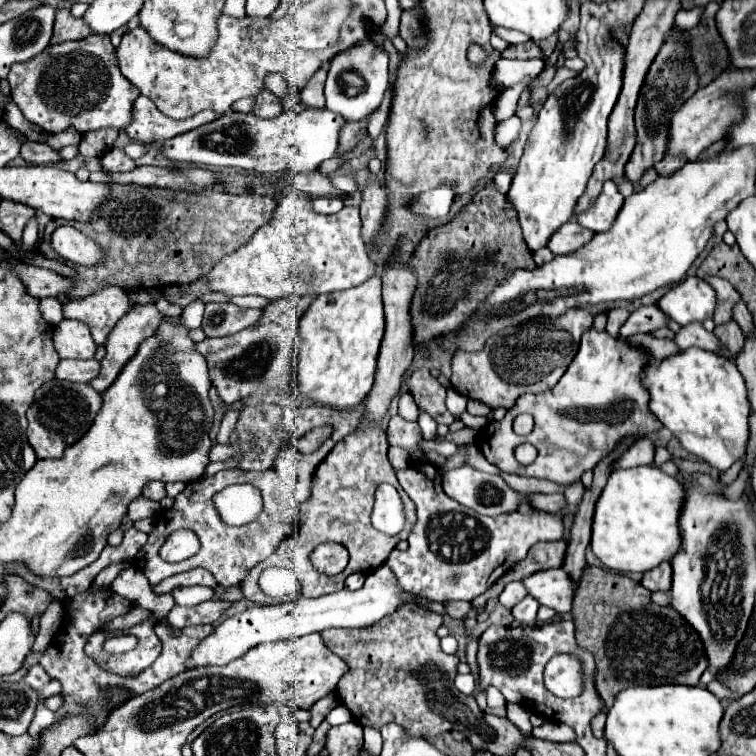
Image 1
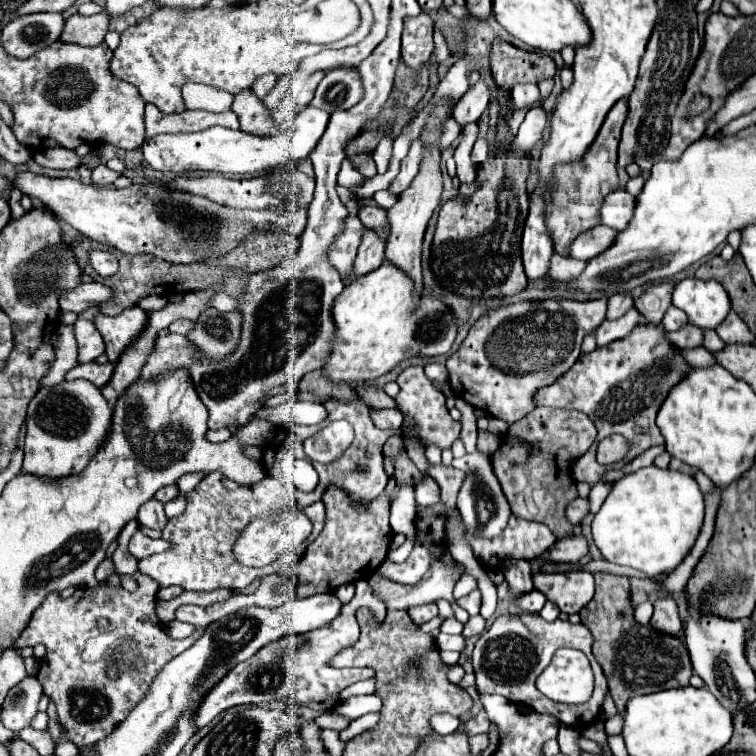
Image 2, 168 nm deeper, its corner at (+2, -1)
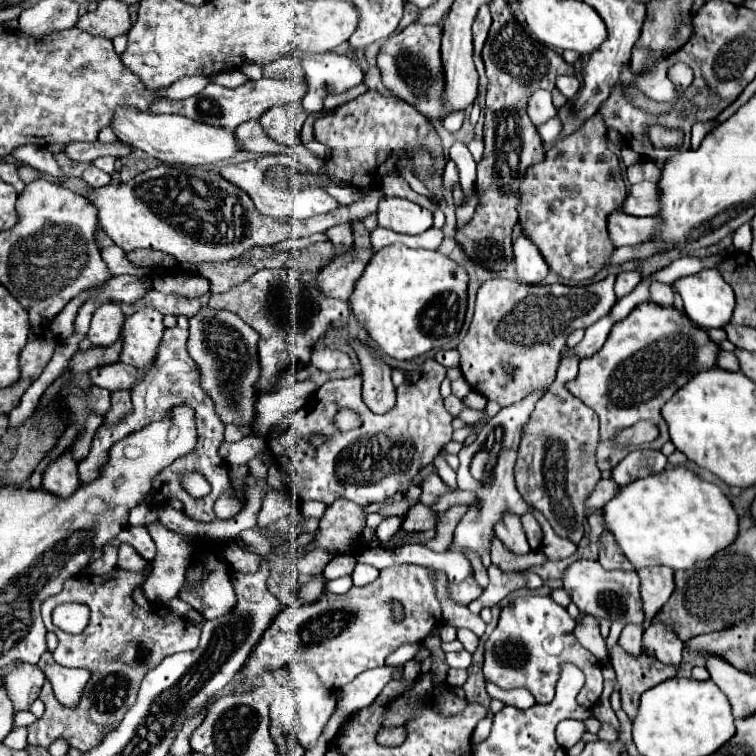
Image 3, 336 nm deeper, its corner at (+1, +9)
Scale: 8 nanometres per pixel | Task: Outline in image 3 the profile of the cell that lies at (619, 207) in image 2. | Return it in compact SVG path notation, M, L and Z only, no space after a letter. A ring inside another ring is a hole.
M636 183L632 185L626 203L624 203L624 213L636 215L636 217L646 217L646 215L656 215L660 211L660 199L658 199L658 183Z

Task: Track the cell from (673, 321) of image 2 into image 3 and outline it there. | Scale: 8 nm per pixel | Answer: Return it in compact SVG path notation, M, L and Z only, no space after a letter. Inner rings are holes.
M652 281L650 283L650 299L658 305L672 305L674 303L674 295L670 285L664 285L660 281Z

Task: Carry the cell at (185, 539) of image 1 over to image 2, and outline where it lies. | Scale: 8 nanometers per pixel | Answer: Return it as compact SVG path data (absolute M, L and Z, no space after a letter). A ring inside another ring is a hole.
M141 531L134 533L129 541L129 553L135 555L137 559L143 559L143 557L153 555L153 553L163 553L163 551L167 551L171 547L172 544L167 543L165 539L149 539Z

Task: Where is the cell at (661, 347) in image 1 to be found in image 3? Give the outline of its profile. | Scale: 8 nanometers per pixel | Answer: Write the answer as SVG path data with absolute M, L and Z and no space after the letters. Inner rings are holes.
M720 351L720 355L718 355L718 367L724 369L724 371L740 371L738 357L734 353L728 353L728 351Z

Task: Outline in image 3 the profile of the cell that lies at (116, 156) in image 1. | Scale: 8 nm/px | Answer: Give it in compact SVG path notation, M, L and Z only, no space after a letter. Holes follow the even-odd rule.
M88 165L86 171L82 173L82 179L90 185L90 187L104 187L112 181L112 177L108 173L102 173L100 169L94 169L94 165Z

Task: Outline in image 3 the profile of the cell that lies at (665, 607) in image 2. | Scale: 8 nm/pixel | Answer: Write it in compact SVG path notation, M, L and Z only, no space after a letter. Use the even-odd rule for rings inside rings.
M650 625L642 637L642 653L658 659L664 665L678 667L682 661L684 643L674 637L674 631L668 625Z

